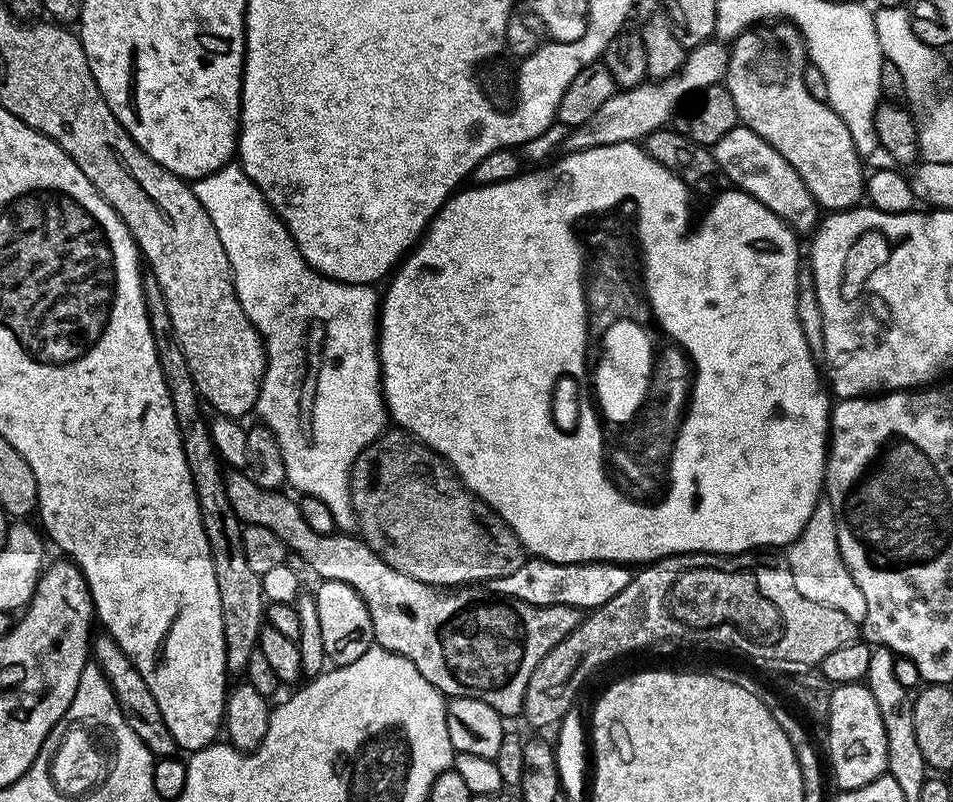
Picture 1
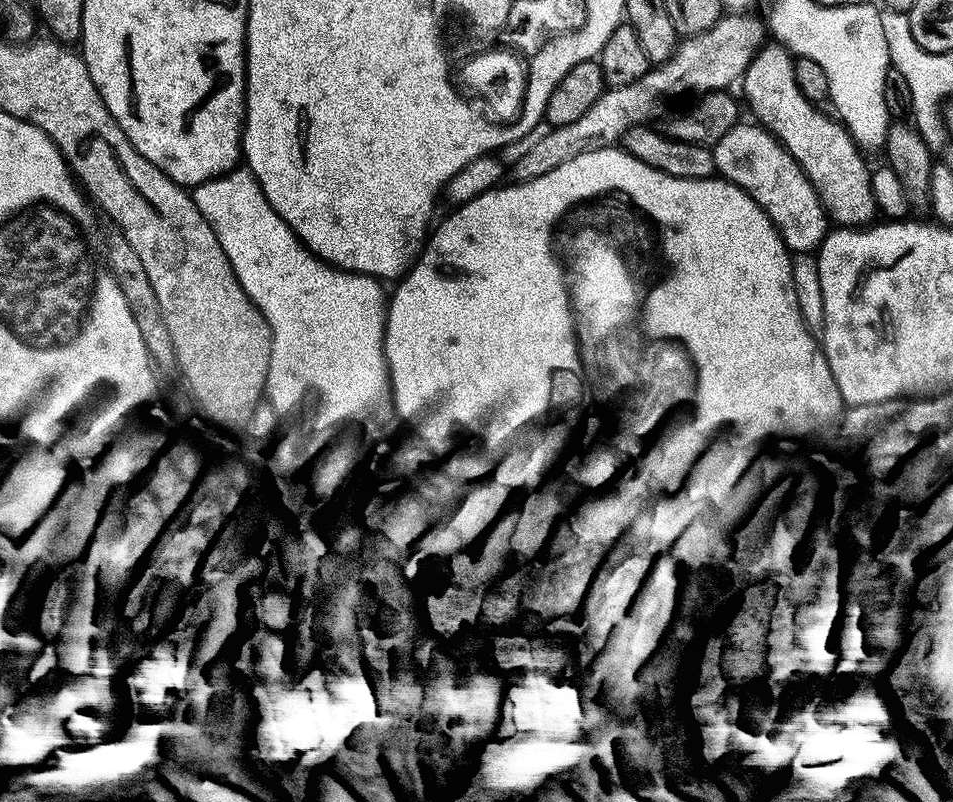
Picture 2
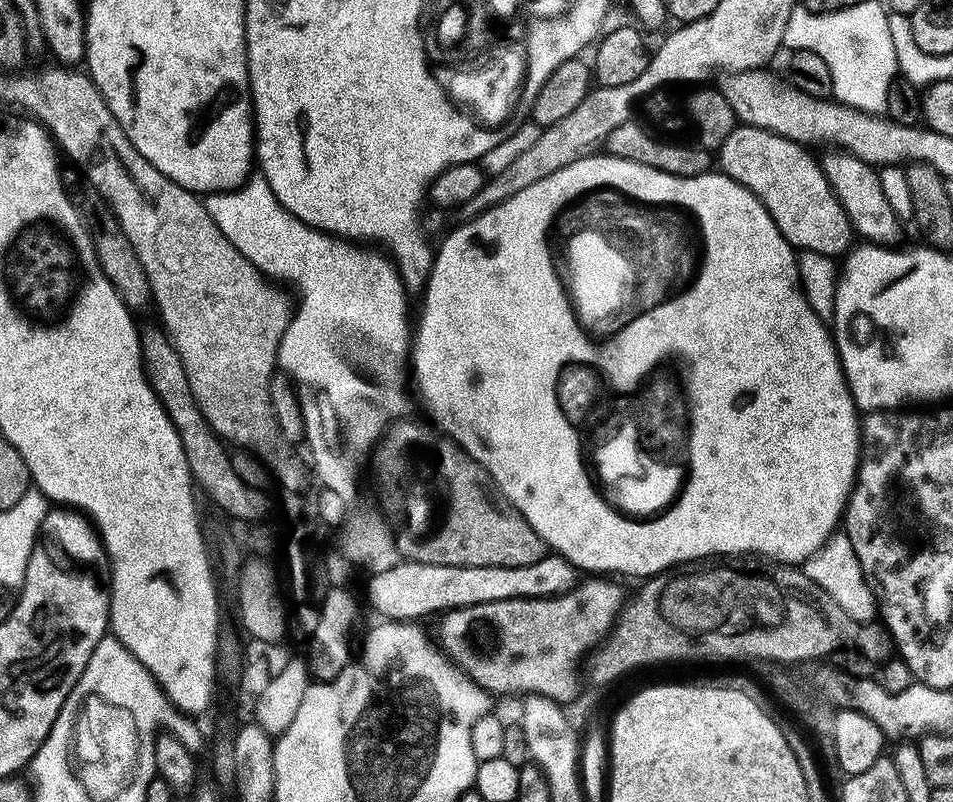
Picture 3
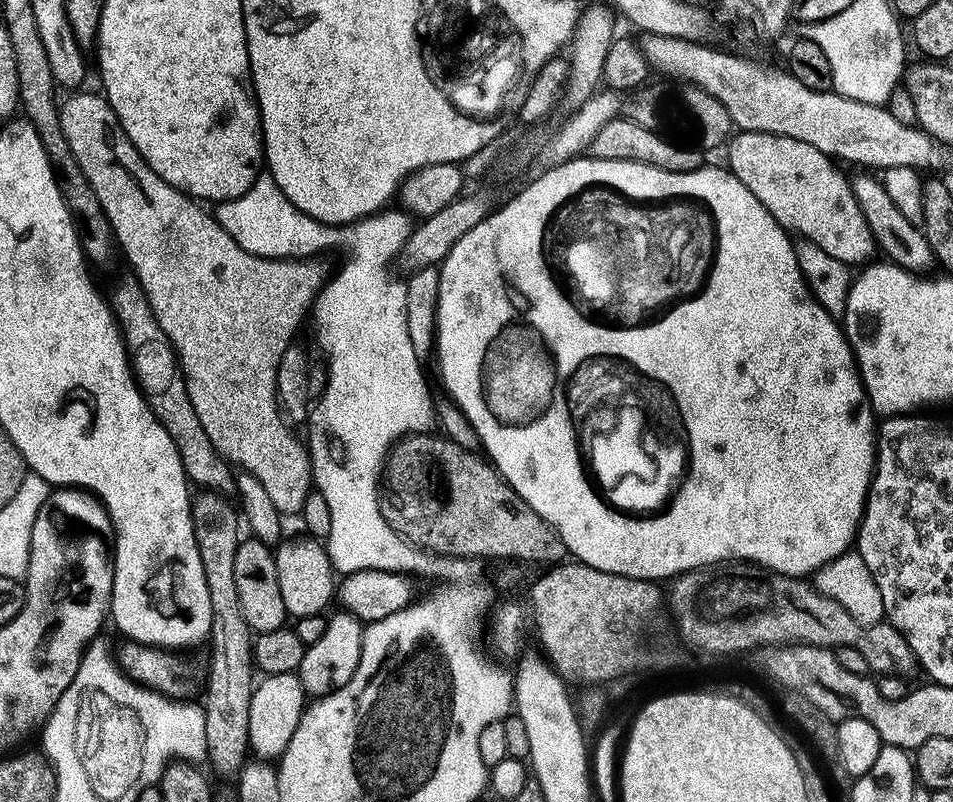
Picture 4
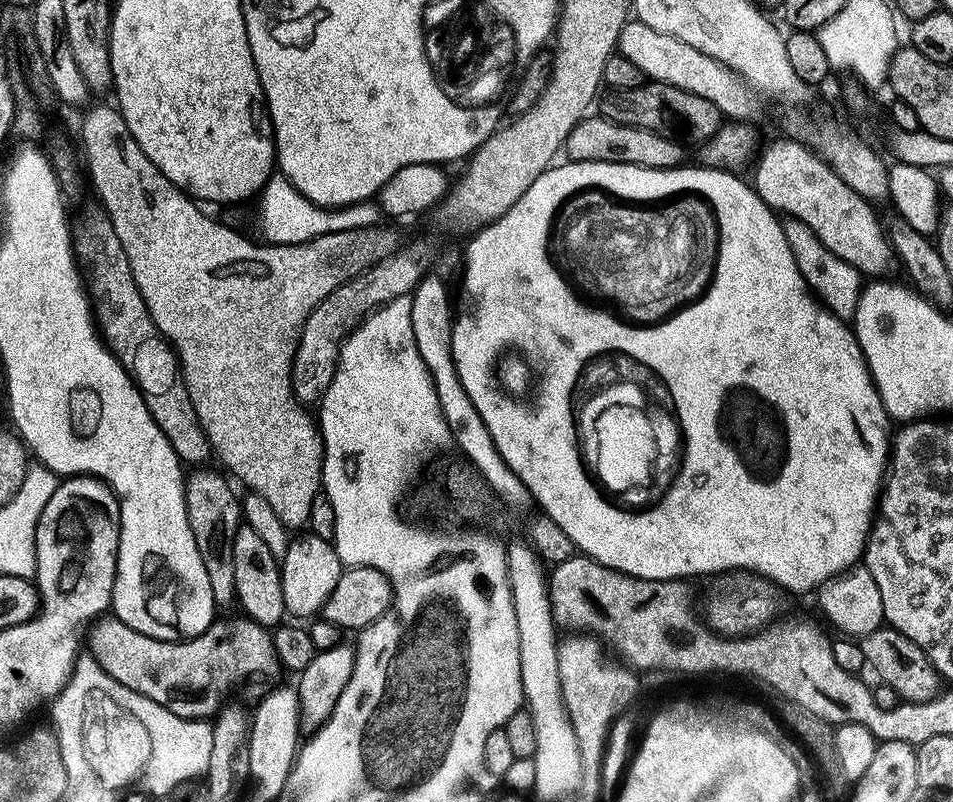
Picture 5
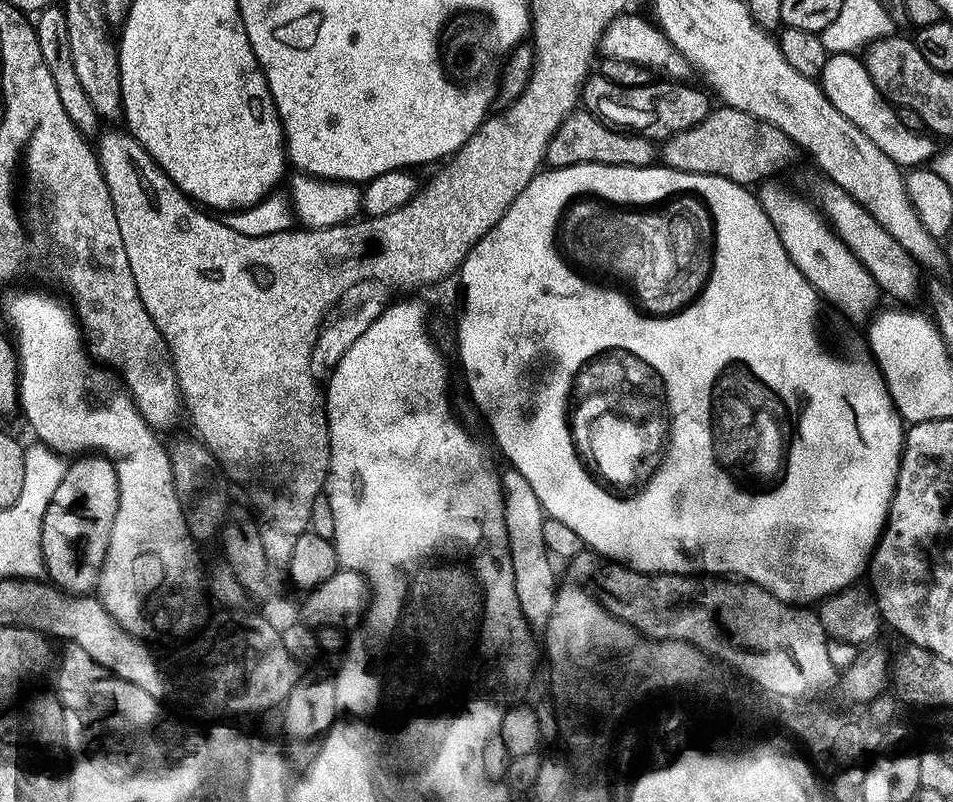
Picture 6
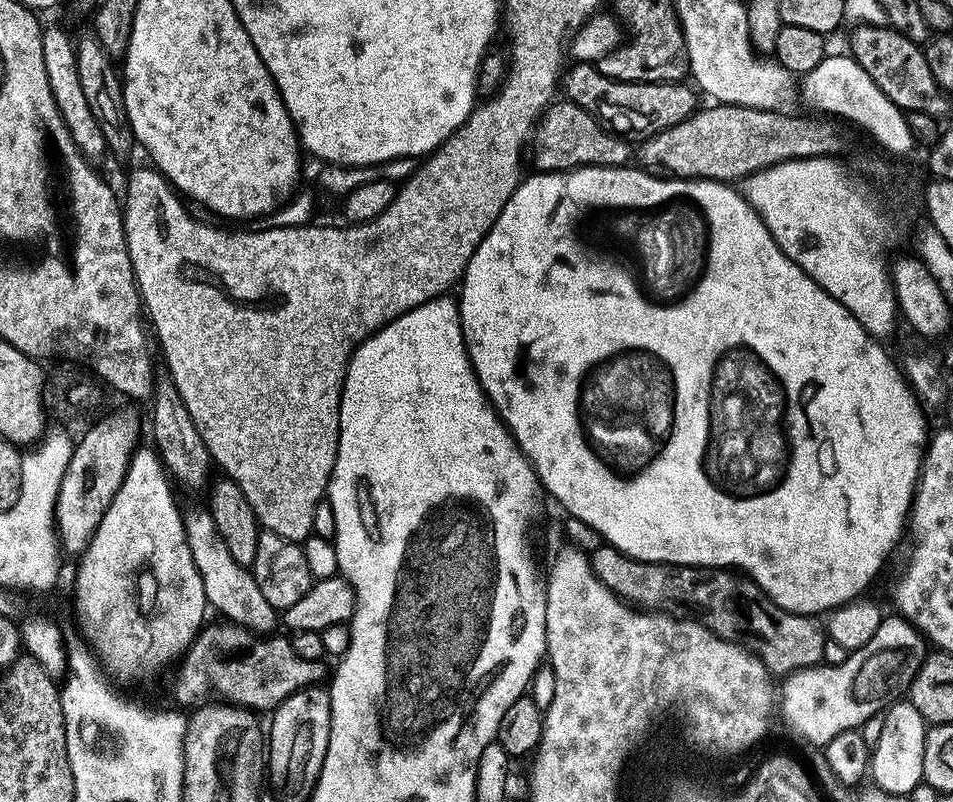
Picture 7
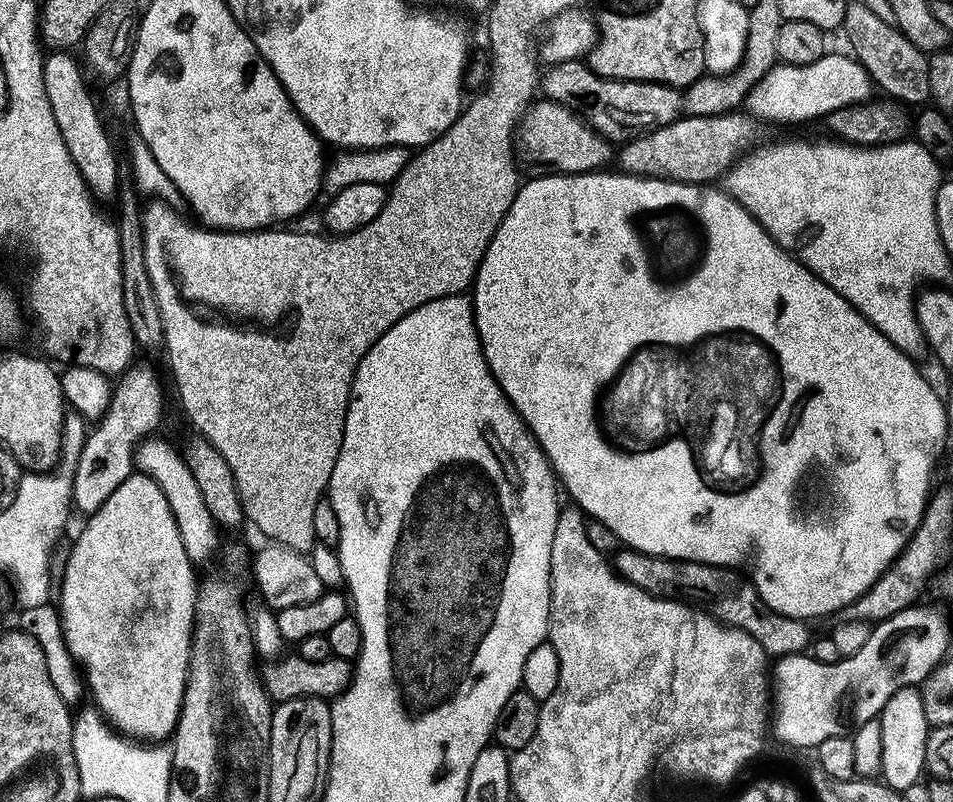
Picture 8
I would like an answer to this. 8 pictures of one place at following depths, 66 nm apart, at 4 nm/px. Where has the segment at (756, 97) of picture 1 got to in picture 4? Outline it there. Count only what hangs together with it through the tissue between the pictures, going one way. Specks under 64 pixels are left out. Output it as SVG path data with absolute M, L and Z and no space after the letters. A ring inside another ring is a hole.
M864 174L868 176L852 176L852 190L854 198L858 202L858 206L862 208L862 218L866 218L866 226L870 226L870 234L876 239L876 247L881 253L885 252L887 259L893 264L897 264L899 268L904 268L908 272L924 274L929 271L928 267L933 267L934 257L932 255L932 247L930 242L926 242L923 227L914 222L910 222L910 218L906 218L902 214L902 210L898 210L898 206L894 206L894 202L890 199L890 194L886 194L883 179L874 177L872 174Z

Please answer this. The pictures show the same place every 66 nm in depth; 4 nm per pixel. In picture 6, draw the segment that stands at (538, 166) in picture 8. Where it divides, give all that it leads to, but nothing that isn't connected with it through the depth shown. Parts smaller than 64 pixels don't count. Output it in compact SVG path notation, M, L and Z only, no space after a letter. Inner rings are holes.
M587 110L570 113L558 126L548 144L546 164L549 169L569 168L575 164L605 164L623 168L651 168L657 163L658 148L649 137L638 132L626 132L605 124L599 116Z

